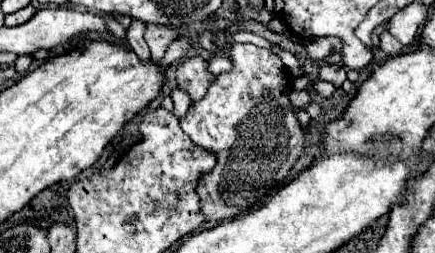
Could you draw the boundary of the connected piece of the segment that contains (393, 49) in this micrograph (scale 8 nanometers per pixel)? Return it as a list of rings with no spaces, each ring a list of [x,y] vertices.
[[[382,33],[380,35],[380,49],[386,53],[386,55],[398,55],[402,51],[402,43],[392,35],[392,33]]]

